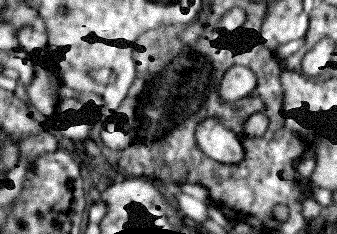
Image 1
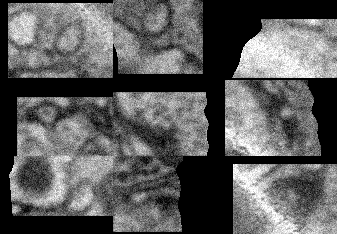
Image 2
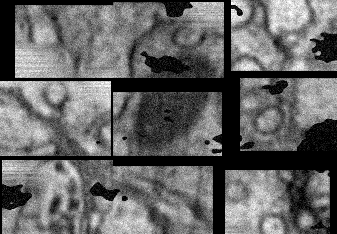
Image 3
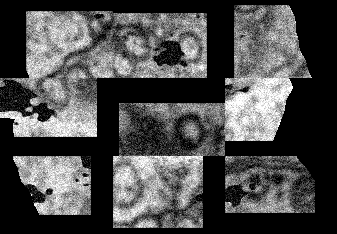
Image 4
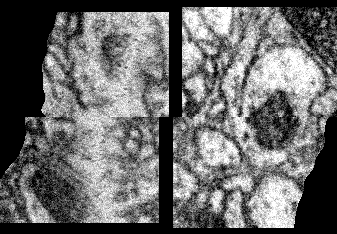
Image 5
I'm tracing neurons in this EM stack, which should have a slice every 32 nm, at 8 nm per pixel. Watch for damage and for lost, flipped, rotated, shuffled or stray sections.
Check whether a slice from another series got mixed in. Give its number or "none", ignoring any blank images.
5

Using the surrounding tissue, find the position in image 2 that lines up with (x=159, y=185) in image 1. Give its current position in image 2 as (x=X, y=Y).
(x=121, y=123)

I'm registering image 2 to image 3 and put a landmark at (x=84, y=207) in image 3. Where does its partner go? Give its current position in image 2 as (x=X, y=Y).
(x=127, y=186)

